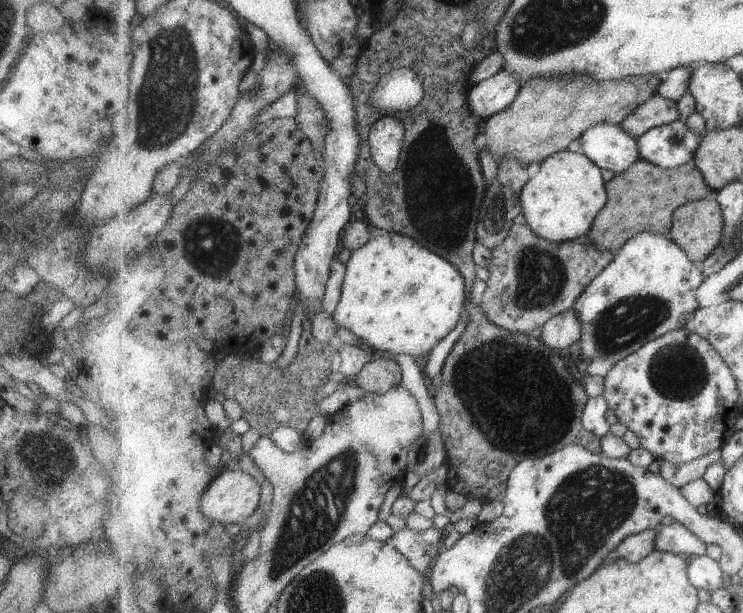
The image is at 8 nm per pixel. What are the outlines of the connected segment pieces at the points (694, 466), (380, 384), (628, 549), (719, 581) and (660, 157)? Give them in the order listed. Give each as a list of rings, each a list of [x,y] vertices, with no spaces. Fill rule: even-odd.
[[[722,448],[710,452],[708,455],[703,455],[698,459],[689,461],[688,463],[671,464],[667,461],[661,462],[660,475],[665,477],[672,485],[677,488],[683,488],[685,484],[689,484],[695,478],[701,478],[712,464],[719,462],[722,459]]]
[[[377,356],[356,376],[358,385],[366,392],[386,394],[401,384],[401,366],[395,360]]]
[[[658,526],[636,535],[629,535],[614,551],[610,552],[609,558],[605,558],[605,562],[601,563],[600,566],[603,567],[609,561],[613,563],[619,559],[627,559],[633,564],[641,562],[656,549],[657,531]]]
[[[707,555],[695,556],[689,562],[688,573],[691,582],[697,588],[703,588],[710,594],[726,586],[726,580],[723,572],[721,572],[719,562],[712,560]]]
[[[678,119],[645,132],[637,142],[642,159],[662,168],[675,169],[696,158],[705,133],[695,134],[685,121]]]

